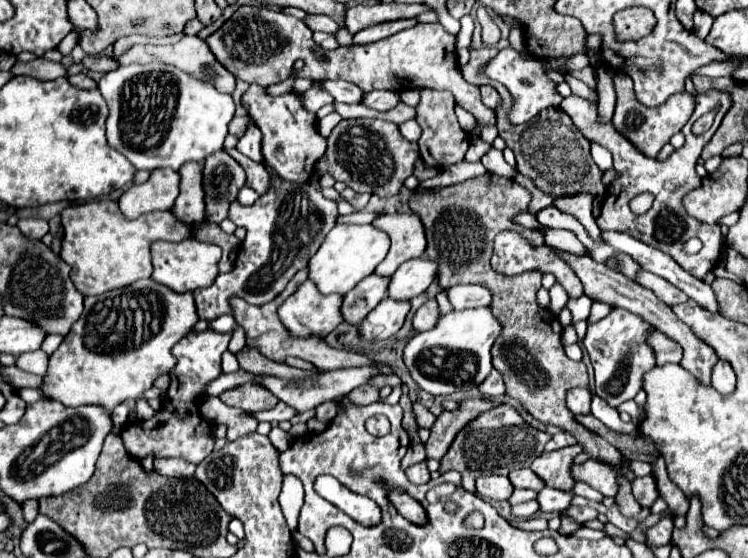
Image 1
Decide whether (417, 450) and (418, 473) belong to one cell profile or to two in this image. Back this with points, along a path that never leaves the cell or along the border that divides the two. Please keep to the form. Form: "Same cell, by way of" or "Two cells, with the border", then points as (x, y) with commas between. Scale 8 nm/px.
Two cells, with the border (405, 470), (408, 469), (408, 467), (411, 467), (412, 465), (419, 463), (421, 460), (426, 460)

